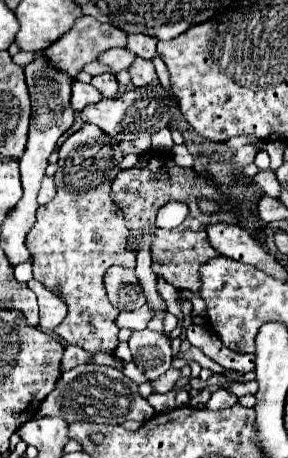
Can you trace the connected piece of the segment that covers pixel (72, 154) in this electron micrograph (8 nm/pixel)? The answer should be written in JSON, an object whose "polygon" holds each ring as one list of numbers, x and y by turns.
{"polygon":[[84,124,64,140,58,154,58,172,54,176,58,192,52,202,38,208,38,220,26,238,32,254,32,272,48,290,60,290,60,298,68,306,68,316,54,332,90,354,106,352,114,356,120,330,116,316,120,310,108,302,102,276,114,264,136,266,134,252,126,250,126,220,122,210,110,200,110,186,120,172,116,166,122,162,122,150,118,142,102,134,98,126]]}

